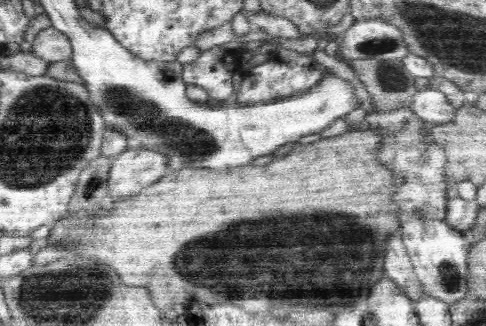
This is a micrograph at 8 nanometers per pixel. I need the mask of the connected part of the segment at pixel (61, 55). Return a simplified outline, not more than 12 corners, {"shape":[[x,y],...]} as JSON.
{"shape":[[53,26],[36,35],[31,51],[50,64],[70,60],[67,35]]}

